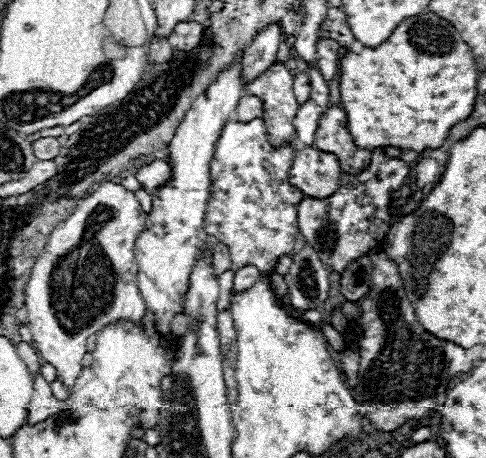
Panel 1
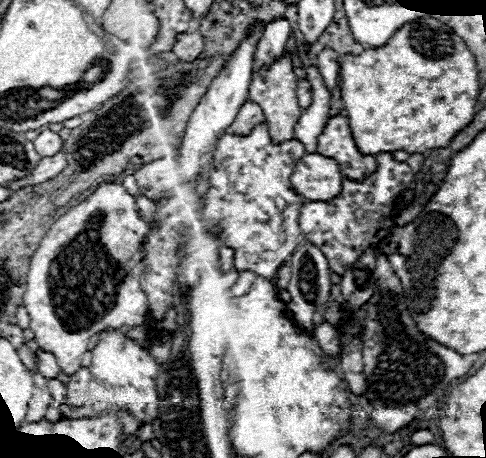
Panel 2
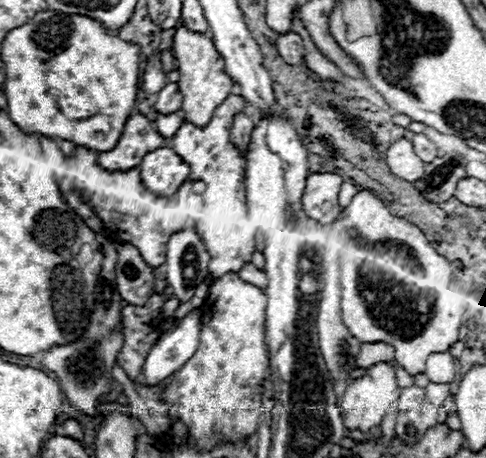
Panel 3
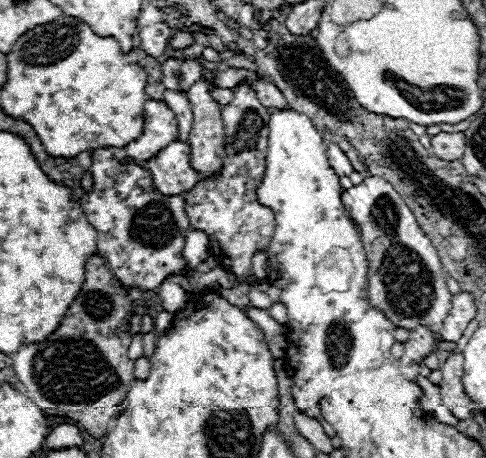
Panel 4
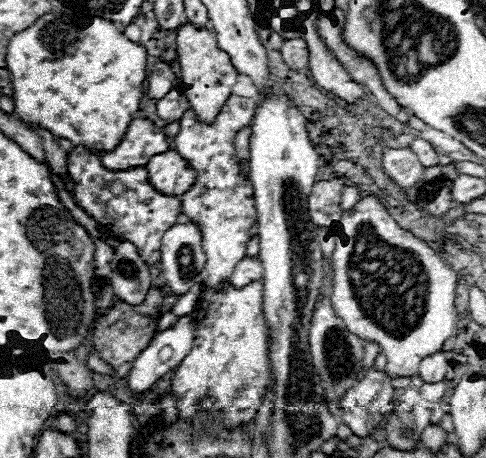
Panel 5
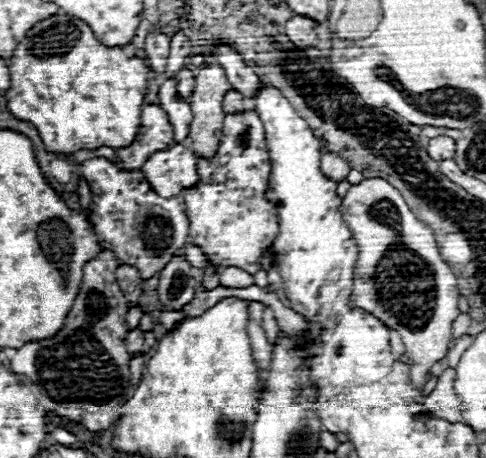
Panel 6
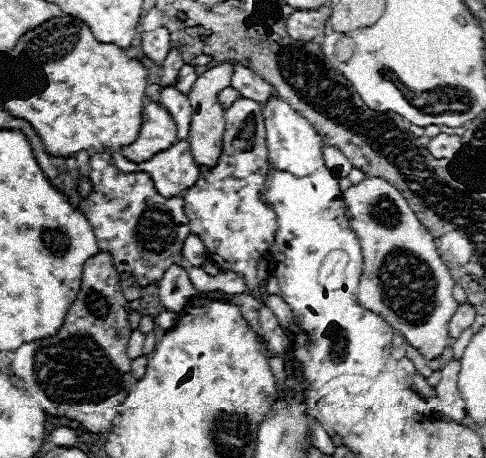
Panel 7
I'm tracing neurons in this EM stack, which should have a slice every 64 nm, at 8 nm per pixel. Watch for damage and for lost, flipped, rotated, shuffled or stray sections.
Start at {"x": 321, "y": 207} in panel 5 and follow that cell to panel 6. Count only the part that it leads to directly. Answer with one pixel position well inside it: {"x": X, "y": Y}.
{"x": 335, "y": 167}

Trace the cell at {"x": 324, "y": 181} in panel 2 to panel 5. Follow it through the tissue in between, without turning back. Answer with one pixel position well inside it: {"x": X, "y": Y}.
{"x": 168, "y": 172}

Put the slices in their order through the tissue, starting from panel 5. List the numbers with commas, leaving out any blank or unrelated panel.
5, 3, 2, 1, 6, 7, 4

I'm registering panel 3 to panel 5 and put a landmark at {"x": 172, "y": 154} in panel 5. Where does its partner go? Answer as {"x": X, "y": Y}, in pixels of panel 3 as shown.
{"x": 166, "y": 152}

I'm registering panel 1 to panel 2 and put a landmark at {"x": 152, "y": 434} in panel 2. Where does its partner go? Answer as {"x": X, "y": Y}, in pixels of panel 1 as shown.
{"x": 153, "y": 439}

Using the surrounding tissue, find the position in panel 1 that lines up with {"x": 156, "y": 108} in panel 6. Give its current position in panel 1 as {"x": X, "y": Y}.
{"x": 329, "y": 108}

